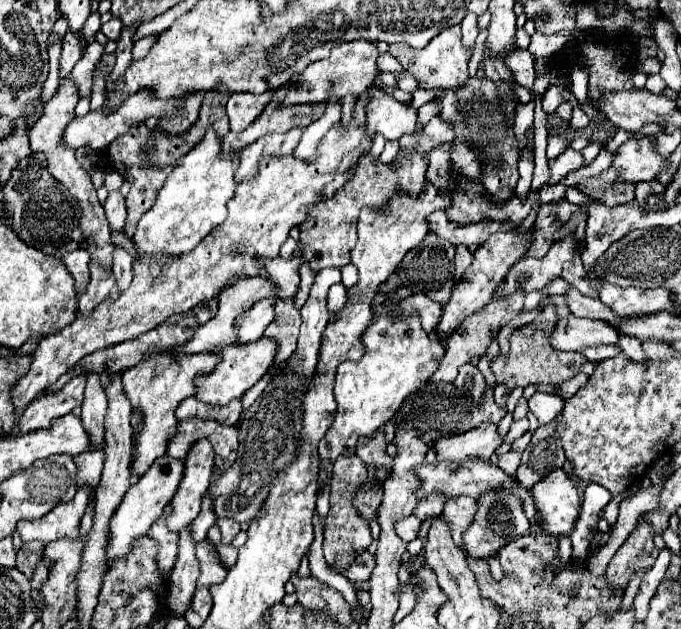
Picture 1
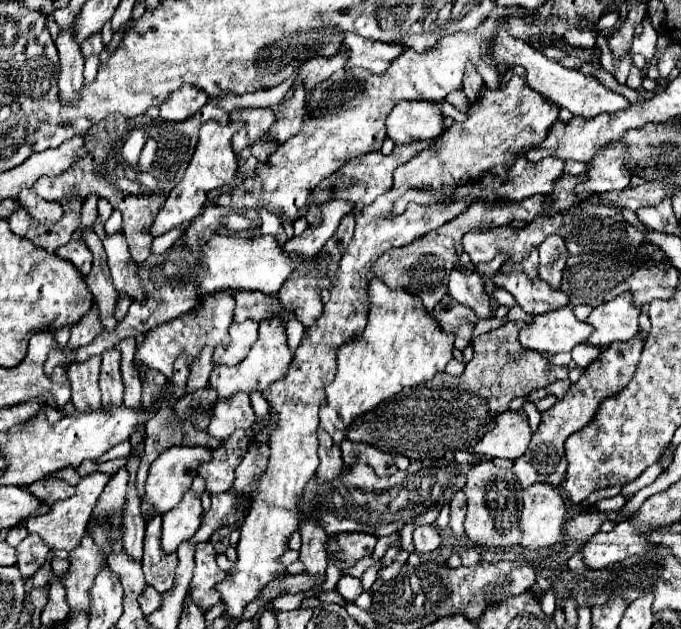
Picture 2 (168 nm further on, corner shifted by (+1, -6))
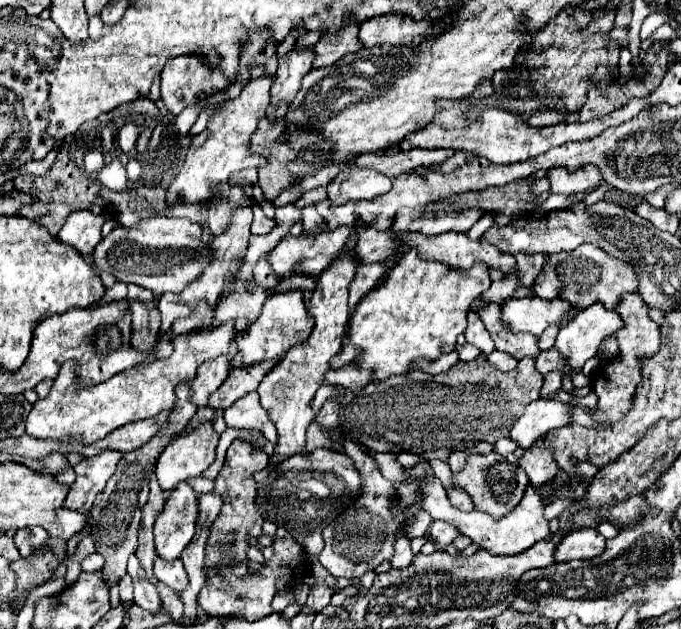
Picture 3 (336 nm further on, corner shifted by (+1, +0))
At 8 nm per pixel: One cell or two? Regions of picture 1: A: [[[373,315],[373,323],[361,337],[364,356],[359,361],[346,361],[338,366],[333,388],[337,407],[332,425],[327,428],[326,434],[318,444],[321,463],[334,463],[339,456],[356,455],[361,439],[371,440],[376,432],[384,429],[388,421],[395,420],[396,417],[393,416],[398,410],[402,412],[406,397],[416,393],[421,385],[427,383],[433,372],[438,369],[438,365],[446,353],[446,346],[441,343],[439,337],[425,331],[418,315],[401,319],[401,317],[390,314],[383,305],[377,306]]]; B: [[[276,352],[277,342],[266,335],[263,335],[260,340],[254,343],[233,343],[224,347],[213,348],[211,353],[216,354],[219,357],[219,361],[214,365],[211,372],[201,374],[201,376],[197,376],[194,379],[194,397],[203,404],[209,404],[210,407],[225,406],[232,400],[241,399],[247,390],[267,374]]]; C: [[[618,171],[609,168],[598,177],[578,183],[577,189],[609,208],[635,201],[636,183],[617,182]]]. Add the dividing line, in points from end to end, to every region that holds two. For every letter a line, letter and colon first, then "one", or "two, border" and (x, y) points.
A: one
B: one
C: one

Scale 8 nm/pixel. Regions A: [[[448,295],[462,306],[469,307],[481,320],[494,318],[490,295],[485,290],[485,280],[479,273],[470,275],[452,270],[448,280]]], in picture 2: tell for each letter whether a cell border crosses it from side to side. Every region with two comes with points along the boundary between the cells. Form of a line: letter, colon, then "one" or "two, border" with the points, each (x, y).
A: one

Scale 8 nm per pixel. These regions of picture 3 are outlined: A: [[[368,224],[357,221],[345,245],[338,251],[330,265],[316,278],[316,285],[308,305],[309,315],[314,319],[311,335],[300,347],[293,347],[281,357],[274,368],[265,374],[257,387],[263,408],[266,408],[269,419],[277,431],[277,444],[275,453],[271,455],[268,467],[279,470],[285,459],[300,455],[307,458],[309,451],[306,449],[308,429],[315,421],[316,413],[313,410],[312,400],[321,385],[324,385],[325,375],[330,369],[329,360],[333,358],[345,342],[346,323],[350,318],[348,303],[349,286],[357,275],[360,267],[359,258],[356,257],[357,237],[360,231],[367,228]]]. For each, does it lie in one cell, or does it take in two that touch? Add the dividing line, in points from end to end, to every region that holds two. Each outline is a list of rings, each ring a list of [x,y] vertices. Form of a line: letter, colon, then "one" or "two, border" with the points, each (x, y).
A: one

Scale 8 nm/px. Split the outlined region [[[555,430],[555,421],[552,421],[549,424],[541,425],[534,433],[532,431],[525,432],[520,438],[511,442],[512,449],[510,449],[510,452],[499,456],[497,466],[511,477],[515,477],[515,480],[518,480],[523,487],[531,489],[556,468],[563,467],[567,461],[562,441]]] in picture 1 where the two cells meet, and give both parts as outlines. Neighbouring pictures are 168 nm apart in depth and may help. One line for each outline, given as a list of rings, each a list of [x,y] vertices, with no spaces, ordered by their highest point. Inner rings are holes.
[[[555,421],[541,425],[522,454],[515,480],[531,489],[567,461],[562,441],[556,433]]]
[[[532,431],[525,432],[525,434],[520,436],[520,438],[514,440],[514,442],[511,442],[512,449],[510,449],[510,452],[499,456],[497,466],[501,468],[503,472],[508,473],[511,477],[515,477],[516,469],[522,459],[522,454],[524,450],[526,450],[526,447],[530,445],[532,436]]]

